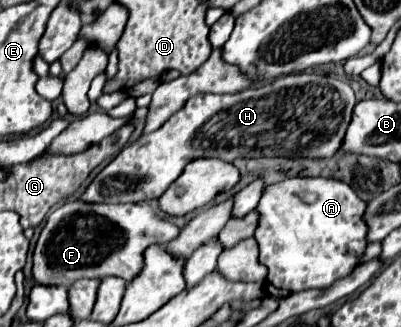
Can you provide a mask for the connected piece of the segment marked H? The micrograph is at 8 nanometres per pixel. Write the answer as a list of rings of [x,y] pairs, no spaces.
[[[286,74],[268,84],[248,88],[236,94],[200,94],[192,96],[184,108],[180,108],[164,126],[156,132],[138,138],[126,146],[86,188],[82,194],[84,202],[150,202],[162,196],[162,192],[184,172],[186,164],[196,158],[220,158],[234,162],[238,158],[332,158],[340,148],[346,128],[352,118],[356,98],[348,82],[332,78],[328,74]]]

